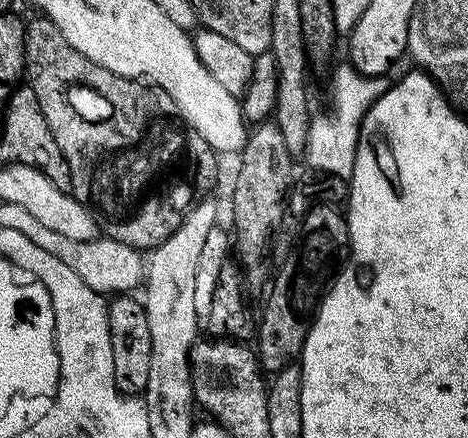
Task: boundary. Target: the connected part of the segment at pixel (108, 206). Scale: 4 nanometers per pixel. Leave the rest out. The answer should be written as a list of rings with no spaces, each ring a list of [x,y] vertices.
[[[35,16],[32,22],[28,21],[26,23],[23,31],[23,61],[25,63],[26,81],[29,83],[31,91],[35,93],[34,105],[45,116],[45,120],[53,132],[53,140],[57,140],[57,148],[61,148],[61,156],[65,156],[65,160],[69,164],[70,193],[74,194],[75,199],[94,214],[95,222],[98,224],[100,231],[106,237],[121,240],[121,244],[129,244],[133,249],[140,252],[150,252],[161,245],[169,236],[173,236],[173,232],[177,232],[177,228],[183,223],[188,211],[185,208],[185,196],[187,196],[187,186],[191,184],[191,176],[186,172],[193,168],[193,164],[185,162],[189,144],[187,144],[187,140],[179,140],[181,138],[179,136],[181,126],[169,126],[165,122],[167,118],[175,118],[179,115],[177,104],[173,104],[169,92],[165,92],[159,86],[150,85],[142,80],[117,76],[113,72],[109,72],[109,68],[105,68],[101,64],[93,64],[93,60],[81,56],[81,52],[77,52],[77,48],[73,48],[67,43],[65,36],[61,36],[61,32],[53,24],[53,20],[42,16]]]

